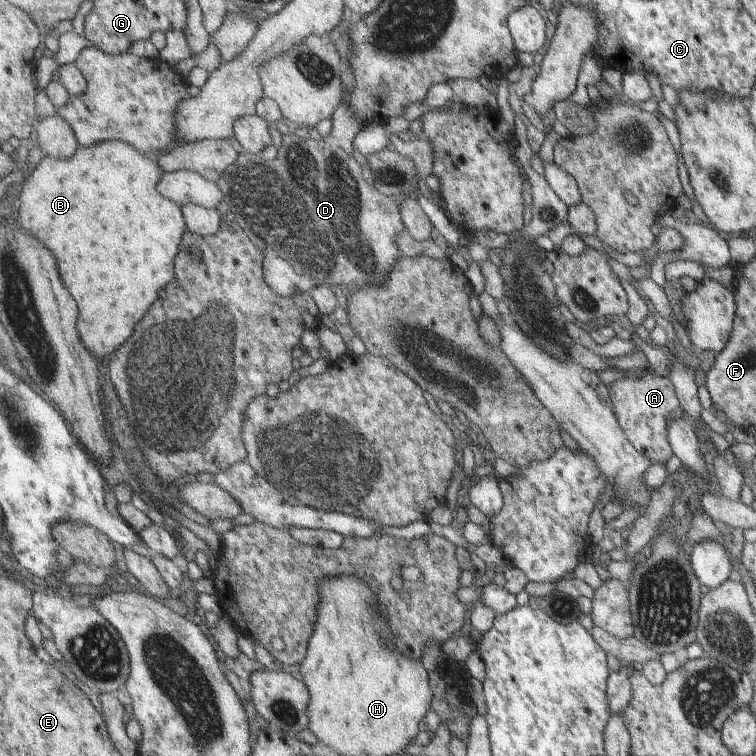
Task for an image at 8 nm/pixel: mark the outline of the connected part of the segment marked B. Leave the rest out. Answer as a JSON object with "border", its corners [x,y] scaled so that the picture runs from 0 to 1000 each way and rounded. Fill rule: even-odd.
{"border":[[[139,187],[131,192],[122,194],[111,194],[107,192],[99,206],[93,210],[71,210],[58,208],[49,221],[33,233],[32,241],[28,243],[20,266],[20,286],[28,300],[38,307],[44,313],[52,315],[54,323],[60,323],[60,328],[70,331],[75,349],[78,349],[78,360],[83,368],[83,376],[91,381],[91,386],[97,389],[97,394],[104,402],[107,418],[104,418],[104,442],[112,458],[118,458],[118,463],[128,471],[128,474],[142,474],[147,466],[152,466],[157,458],[163,458],[179,439],[179,431],[189,423],[189,418],[194,415],[197,405],[202,405],[202,399],[212,393],[213,381],[230,368],[229,339],[237,333],[237,328],[242,324],[239,310],[242,310],[242,276],[224,263],[216,262],[209,253],[209,241],[213,238],[217,228],[213,225],[209,212],[200,209],[192,201],[183,200],[172,190],[163,187]]]}

